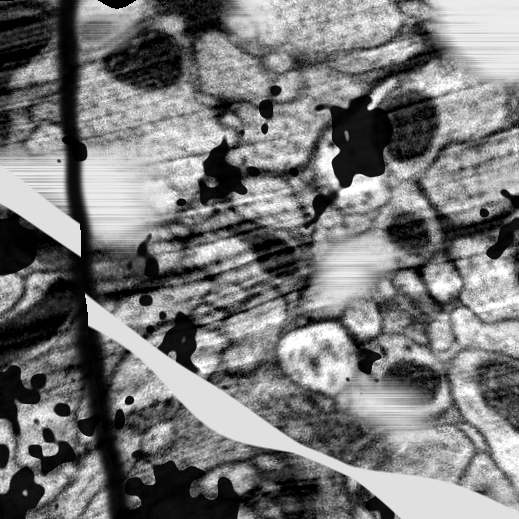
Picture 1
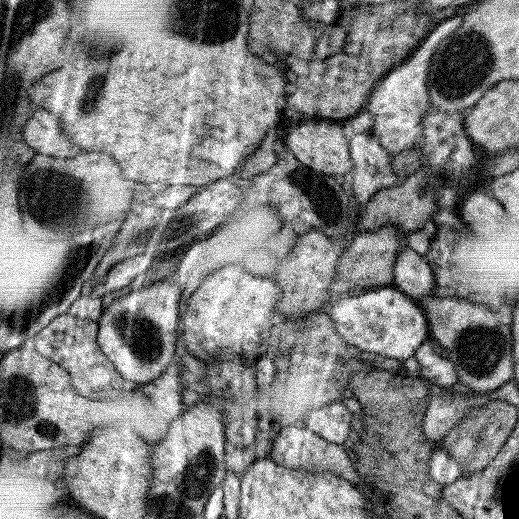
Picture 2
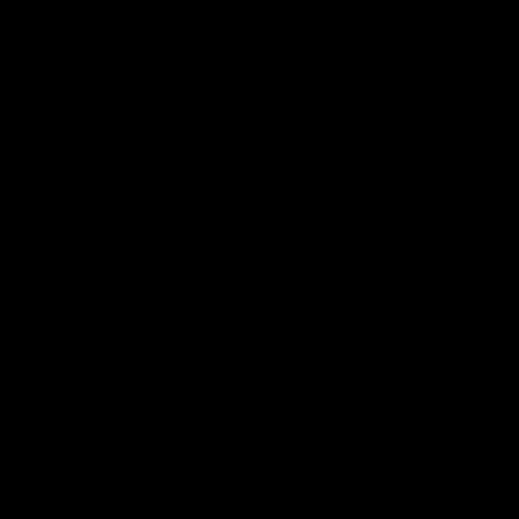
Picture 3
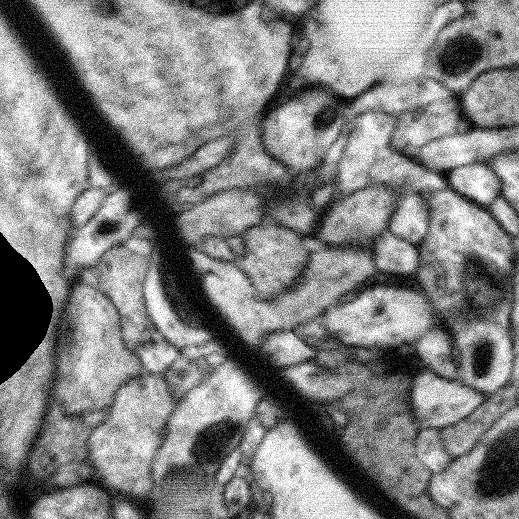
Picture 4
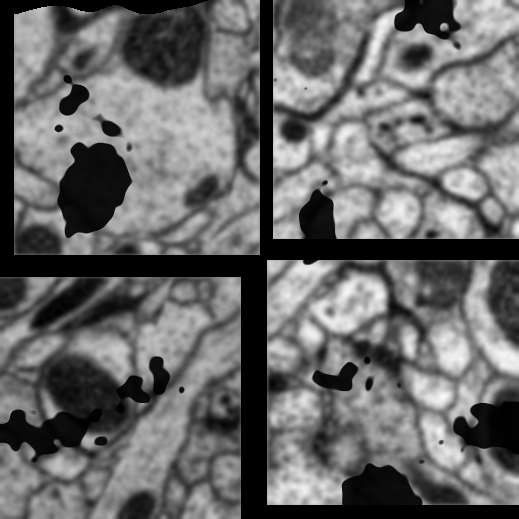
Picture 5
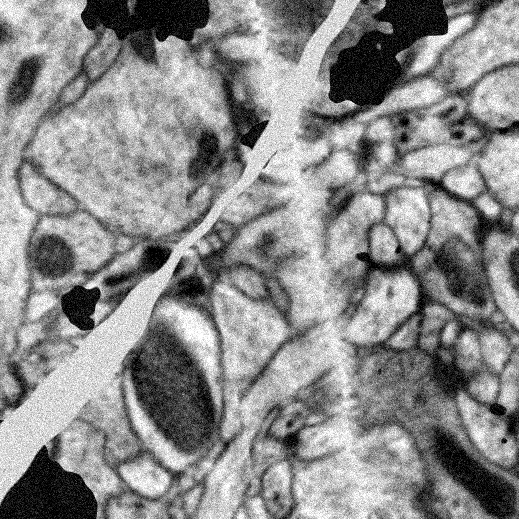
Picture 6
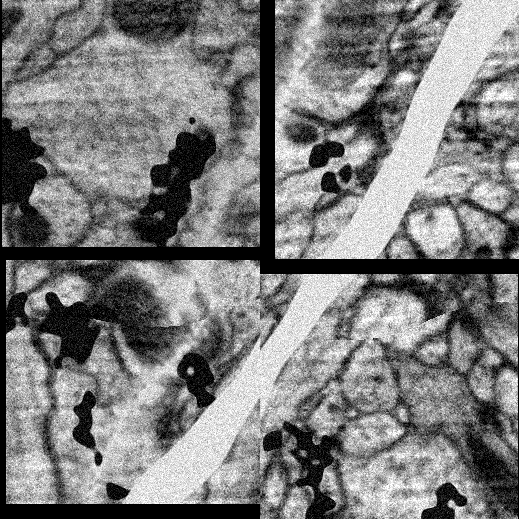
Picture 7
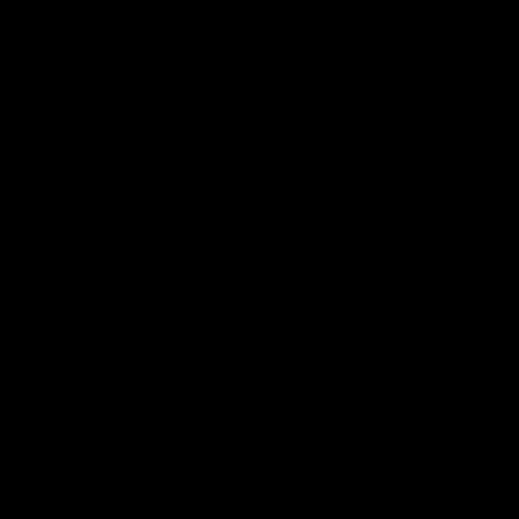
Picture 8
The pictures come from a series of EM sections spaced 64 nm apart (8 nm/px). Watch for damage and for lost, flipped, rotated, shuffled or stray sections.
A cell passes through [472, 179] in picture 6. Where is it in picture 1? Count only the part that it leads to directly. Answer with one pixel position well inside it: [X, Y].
[442, 280]

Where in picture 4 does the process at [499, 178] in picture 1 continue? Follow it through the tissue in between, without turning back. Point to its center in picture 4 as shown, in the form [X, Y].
[506, 99]

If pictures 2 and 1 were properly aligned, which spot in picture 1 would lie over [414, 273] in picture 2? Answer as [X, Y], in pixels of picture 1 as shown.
[360, 311]

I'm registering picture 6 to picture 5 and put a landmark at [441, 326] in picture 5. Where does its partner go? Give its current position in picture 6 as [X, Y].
[474, 317]

